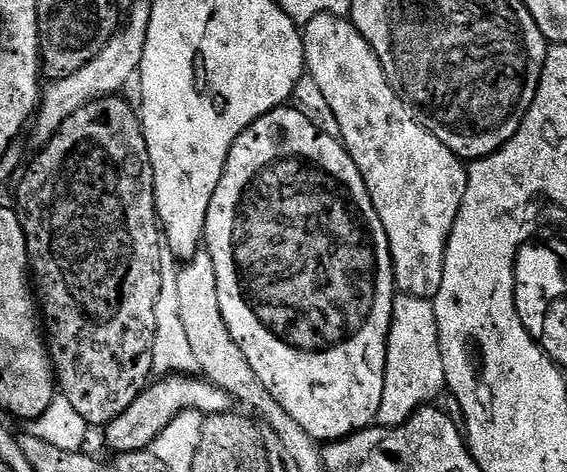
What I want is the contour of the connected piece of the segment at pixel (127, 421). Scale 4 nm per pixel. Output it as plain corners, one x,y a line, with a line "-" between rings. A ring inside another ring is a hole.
174,373
162,378
166,379
160,380
159,383
151,382
146,390
140,393
140,397
136,397
136,401
132,401
132,405
128,405
124,413
120,413
120,417
106,424
106,443
115,456
153,448
159,442
162,431
181,411
199,411
205,417
224,415
231,410
230,395
201,377
187,377
182,373

